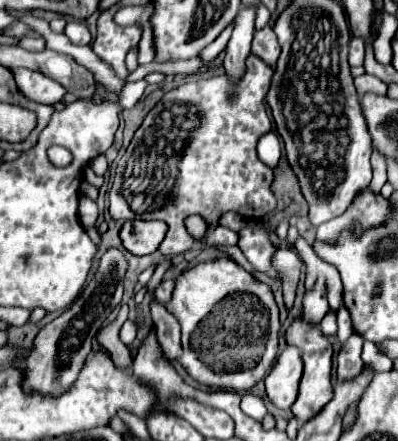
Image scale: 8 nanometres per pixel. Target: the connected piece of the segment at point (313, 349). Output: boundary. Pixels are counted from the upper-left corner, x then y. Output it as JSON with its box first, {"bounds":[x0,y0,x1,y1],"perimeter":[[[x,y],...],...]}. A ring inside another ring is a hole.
{"bounds":[285,316,333,422],"perimeter":[[[301,316],[293,318],[293,322],[285,330],[285,342],[289,346],[297,346],[301,350],[305,370],[303,370],[303,378],[301,378],[301,386],[299,386],[299,396],[297,396],[295,404],[291,406],[291,410],[297,420],[307,422],[309,418],[313,418],[313,414],[317,414],[333,398],[333,384],[331,384],[333,346],[327,342],[327,338],[323,336],[319,326],[309,326]]]}

